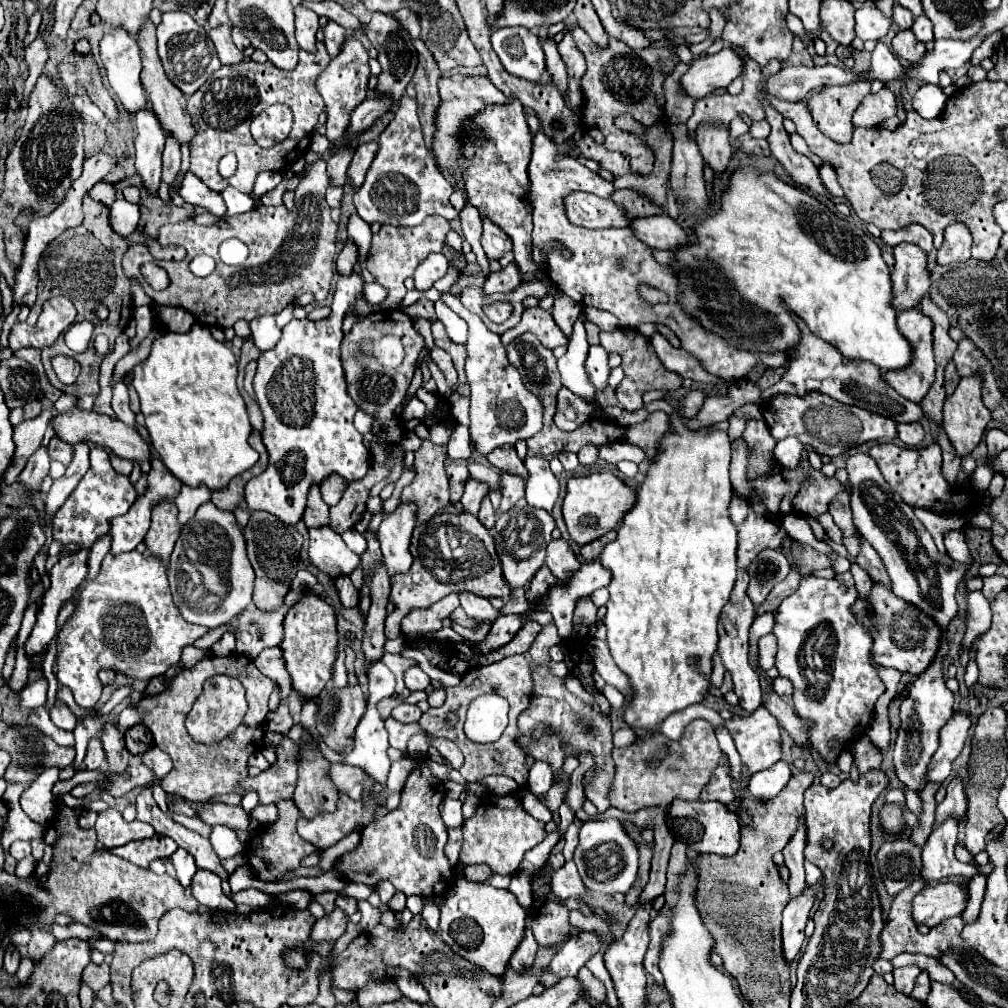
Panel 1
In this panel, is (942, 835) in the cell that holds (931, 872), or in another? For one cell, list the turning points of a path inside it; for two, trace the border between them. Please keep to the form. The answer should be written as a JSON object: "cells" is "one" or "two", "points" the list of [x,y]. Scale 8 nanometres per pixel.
{"cells":"one","points":[[937,852]]}

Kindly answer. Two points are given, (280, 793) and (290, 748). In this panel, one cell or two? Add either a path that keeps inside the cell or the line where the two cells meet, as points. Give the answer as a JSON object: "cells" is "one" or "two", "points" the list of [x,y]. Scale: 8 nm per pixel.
{"cells":"one","points":[[281,763]]}

